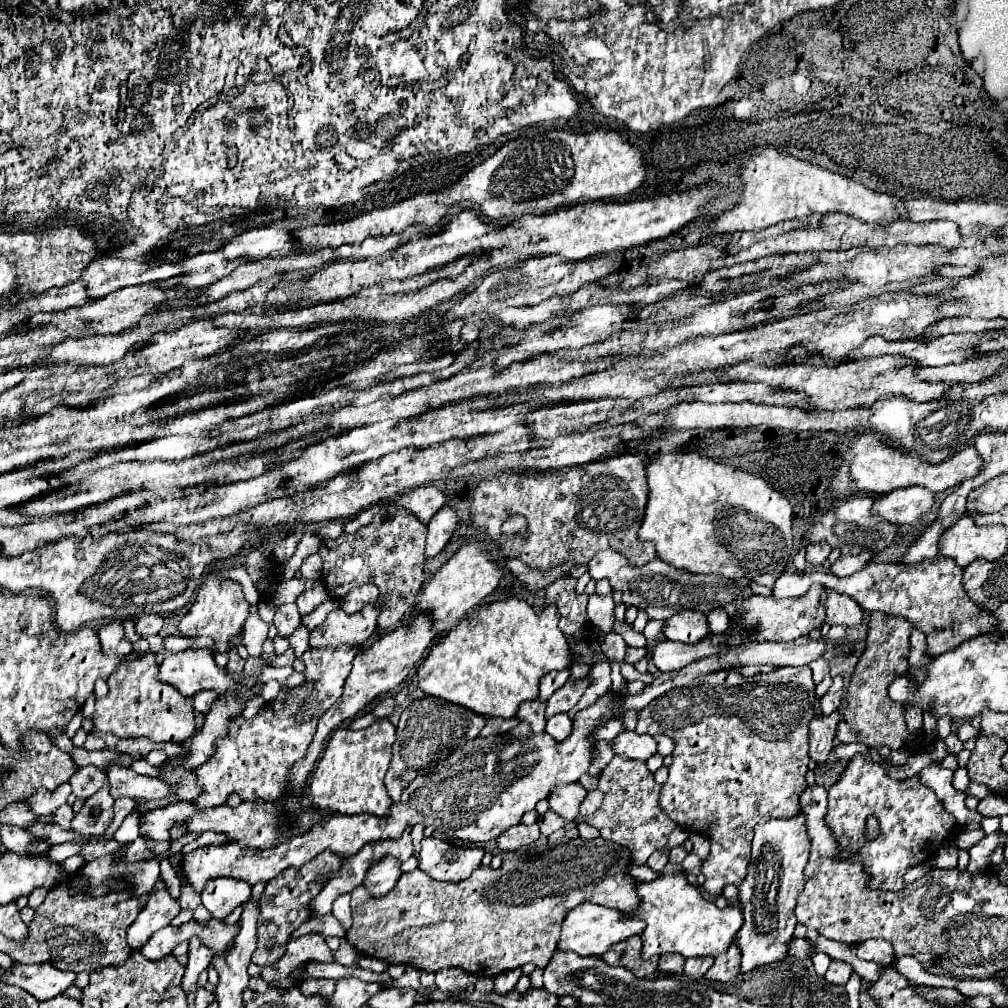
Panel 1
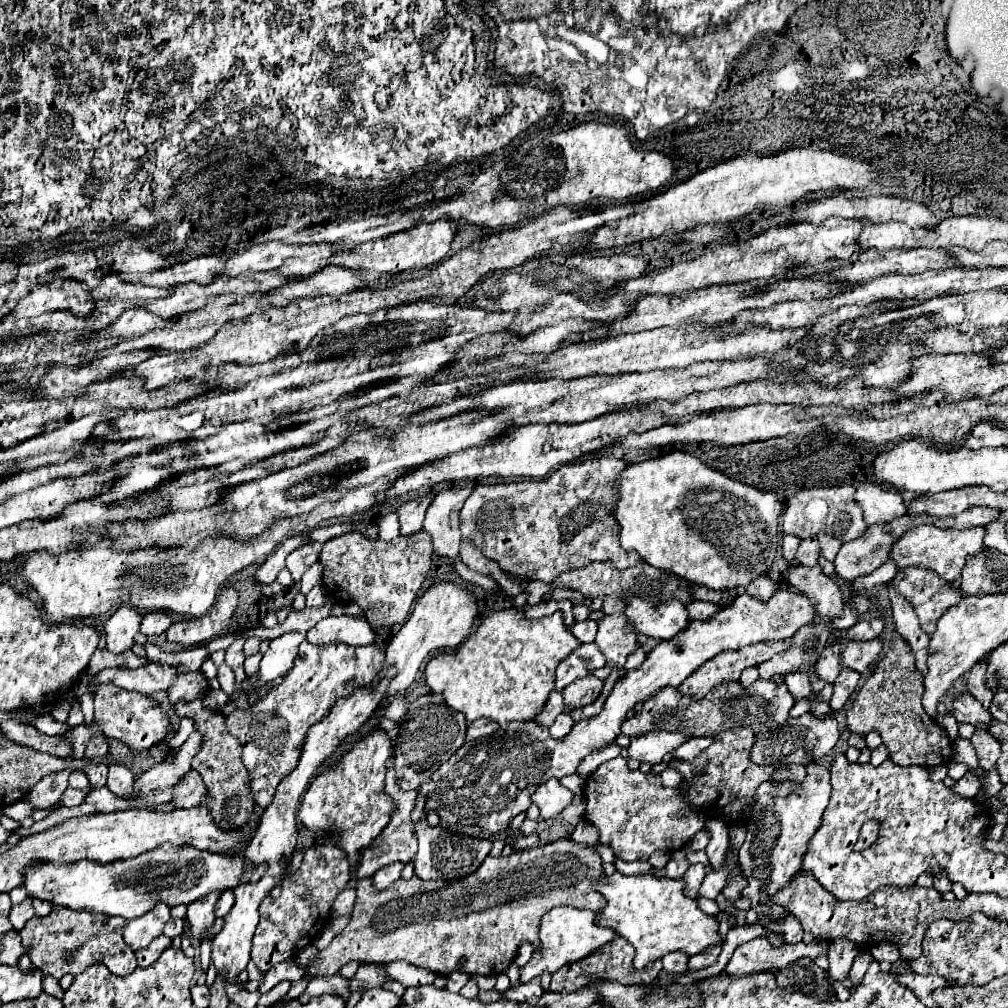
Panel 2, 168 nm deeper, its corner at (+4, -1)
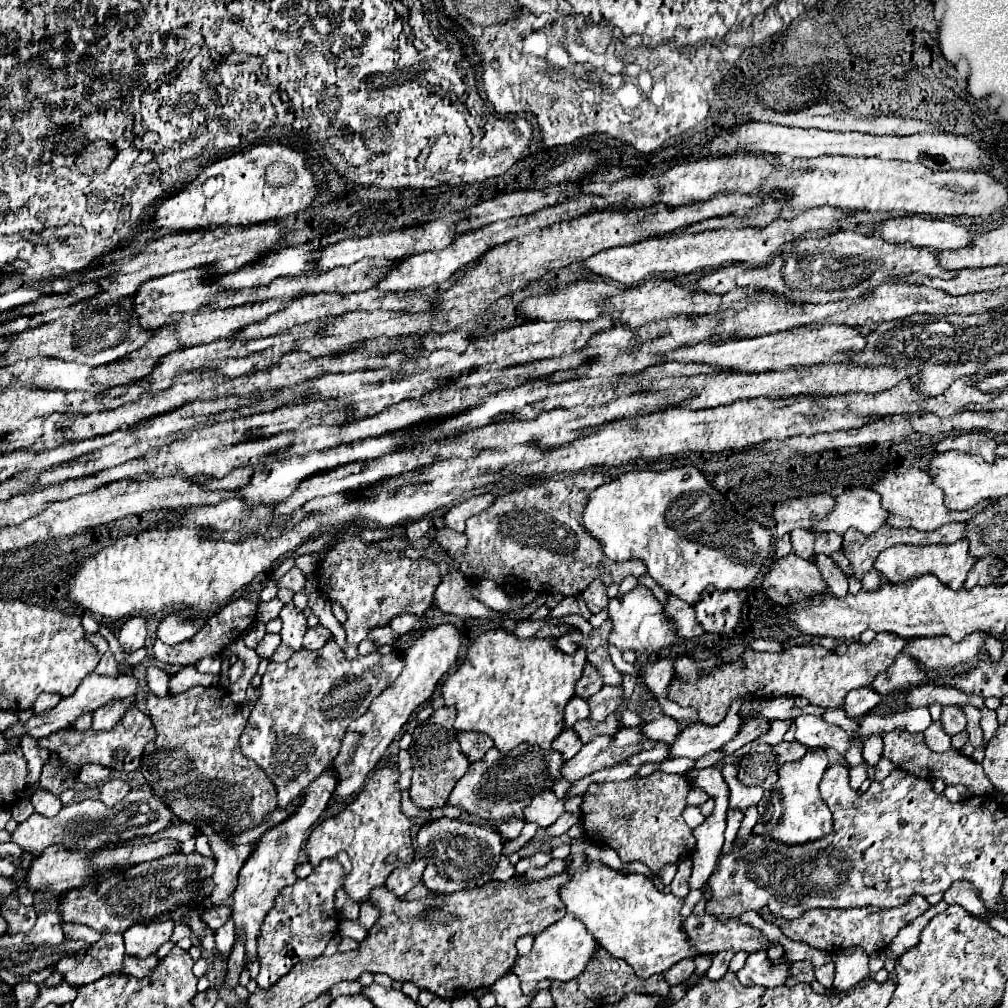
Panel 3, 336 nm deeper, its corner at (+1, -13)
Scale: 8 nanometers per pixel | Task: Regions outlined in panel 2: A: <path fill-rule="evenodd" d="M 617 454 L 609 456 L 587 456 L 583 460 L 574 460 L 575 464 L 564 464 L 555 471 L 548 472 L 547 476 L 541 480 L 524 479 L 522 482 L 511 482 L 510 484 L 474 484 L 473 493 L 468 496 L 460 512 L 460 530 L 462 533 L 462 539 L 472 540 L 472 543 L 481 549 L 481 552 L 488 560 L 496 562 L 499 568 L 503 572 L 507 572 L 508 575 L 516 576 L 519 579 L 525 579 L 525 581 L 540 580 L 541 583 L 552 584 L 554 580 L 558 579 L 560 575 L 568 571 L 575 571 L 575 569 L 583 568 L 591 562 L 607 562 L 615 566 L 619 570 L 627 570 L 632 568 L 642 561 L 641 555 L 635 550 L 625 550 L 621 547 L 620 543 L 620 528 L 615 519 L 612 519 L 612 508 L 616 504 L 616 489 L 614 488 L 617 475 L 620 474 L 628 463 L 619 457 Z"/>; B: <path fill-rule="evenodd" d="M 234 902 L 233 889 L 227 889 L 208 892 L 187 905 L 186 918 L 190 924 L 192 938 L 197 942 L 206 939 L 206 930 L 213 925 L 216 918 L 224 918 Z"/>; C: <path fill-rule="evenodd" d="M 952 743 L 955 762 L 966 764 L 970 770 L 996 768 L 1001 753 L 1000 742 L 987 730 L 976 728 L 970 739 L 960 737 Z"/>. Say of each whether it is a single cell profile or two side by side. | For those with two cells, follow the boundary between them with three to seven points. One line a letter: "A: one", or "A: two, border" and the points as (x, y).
A: one
B: two, border (222, 891), (213, 908), (213, 913), (216, 917)
C: two, border (970, 739), (969, 741), (976, 753), (978, 764), (981, 767)

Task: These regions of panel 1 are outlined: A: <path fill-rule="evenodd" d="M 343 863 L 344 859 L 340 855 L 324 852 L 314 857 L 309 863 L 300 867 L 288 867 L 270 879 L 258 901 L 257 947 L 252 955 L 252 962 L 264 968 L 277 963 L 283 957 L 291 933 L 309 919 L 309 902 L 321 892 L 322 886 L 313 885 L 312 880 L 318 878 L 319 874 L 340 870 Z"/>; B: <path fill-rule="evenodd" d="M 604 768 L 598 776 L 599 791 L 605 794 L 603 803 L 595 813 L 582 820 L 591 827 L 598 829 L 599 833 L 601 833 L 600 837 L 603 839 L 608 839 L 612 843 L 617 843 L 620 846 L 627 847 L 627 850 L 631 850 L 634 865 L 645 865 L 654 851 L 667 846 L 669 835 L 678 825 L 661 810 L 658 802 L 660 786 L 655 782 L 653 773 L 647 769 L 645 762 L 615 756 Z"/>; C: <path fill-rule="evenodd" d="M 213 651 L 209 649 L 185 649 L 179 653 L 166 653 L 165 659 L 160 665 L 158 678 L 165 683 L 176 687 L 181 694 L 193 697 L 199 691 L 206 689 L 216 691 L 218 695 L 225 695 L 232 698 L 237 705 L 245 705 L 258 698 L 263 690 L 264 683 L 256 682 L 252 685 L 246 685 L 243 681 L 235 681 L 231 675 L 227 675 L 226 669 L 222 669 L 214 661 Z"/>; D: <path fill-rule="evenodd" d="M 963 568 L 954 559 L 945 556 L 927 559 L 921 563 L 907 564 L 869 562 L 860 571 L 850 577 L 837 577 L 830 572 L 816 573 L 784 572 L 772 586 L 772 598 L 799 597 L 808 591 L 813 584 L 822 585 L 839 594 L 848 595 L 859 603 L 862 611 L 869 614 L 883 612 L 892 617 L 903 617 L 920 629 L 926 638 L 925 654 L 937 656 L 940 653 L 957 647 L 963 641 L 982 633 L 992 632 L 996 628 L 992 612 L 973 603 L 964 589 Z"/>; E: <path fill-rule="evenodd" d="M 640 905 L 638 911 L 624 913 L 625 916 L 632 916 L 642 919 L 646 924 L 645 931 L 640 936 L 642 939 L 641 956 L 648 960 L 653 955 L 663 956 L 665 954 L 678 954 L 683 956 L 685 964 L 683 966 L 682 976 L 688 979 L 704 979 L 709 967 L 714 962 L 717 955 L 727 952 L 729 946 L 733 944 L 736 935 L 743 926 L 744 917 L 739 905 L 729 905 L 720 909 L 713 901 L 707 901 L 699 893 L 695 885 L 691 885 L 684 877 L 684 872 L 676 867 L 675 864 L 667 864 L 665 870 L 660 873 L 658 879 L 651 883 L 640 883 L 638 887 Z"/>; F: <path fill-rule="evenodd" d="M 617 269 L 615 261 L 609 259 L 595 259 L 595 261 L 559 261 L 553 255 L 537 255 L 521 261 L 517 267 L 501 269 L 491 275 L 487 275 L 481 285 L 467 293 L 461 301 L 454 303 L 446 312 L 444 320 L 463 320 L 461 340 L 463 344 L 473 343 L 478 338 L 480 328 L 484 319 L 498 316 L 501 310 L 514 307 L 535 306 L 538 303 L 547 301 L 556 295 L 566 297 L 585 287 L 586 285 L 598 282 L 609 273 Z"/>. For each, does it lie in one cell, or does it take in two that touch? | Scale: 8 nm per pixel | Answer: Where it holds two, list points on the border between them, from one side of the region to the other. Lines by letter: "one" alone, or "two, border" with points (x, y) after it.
A: one
B: one
C: one
D: one
E: two, border (713, 958), (711, 956), (697, 956), (685, 959)
F: one

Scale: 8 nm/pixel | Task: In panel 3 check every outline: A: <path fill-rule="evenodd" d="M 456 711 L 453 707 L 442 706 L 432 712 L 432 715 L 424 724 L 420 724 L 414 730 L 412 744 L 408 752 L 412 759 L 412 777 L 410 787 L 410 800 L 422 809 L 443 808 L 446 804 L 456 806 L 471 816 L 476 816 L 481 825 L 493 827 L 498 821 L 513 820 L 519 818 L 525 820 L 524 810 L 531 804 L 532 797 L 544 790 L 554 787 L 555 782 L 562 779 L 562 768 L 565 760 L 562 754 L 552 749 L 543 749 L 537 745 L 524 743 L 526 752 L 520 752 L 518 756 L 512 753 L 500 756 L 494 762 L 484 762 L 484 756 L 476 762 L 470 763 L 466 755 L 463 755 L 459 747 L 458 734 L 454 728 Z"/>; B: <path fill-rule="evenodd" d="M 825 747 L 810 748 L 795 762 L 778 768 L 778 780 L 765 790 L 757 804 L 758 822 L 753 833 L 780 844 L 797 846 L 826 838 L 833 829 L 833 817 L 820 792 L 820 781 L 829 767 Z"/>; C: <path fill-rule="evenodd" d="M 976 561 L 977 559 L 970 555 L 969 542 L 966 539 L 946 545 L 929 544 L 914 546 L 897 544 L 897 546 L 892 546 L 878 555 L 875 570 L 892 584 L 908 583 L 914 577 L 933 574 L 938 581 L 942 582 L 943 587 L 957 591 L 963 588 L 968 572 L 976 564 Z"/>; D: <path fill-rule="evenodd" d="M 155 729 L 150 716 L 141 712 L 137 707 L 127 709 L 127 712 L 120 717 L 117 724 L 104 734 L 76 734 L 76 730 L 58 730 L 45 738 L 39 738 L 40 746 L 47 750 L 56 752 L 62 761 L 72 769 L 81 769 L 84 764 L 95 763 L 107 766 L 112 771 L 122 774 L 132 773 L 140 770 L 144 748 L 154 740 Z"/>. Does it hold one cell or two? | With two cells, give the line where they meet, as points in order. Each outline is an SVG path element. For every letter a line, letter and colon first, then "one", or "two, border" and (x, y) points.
A: two, border (470, 763), (448, 794), (447, 803)
B: one
C: one
D: one

